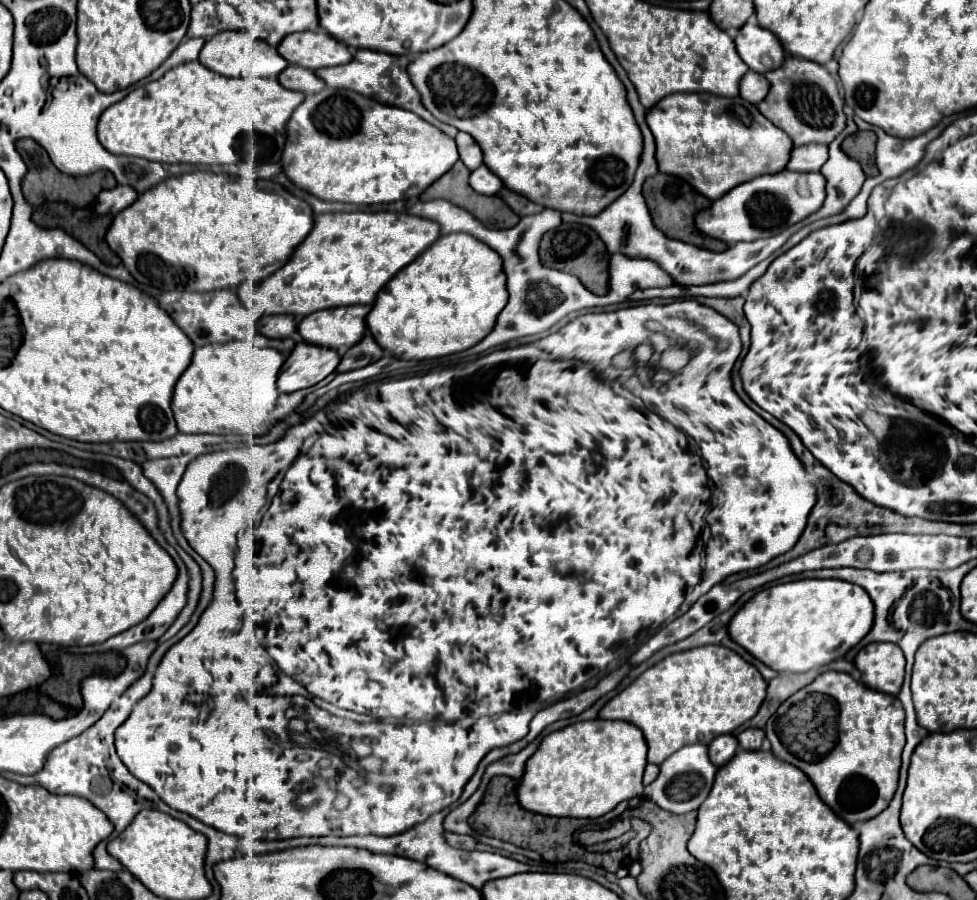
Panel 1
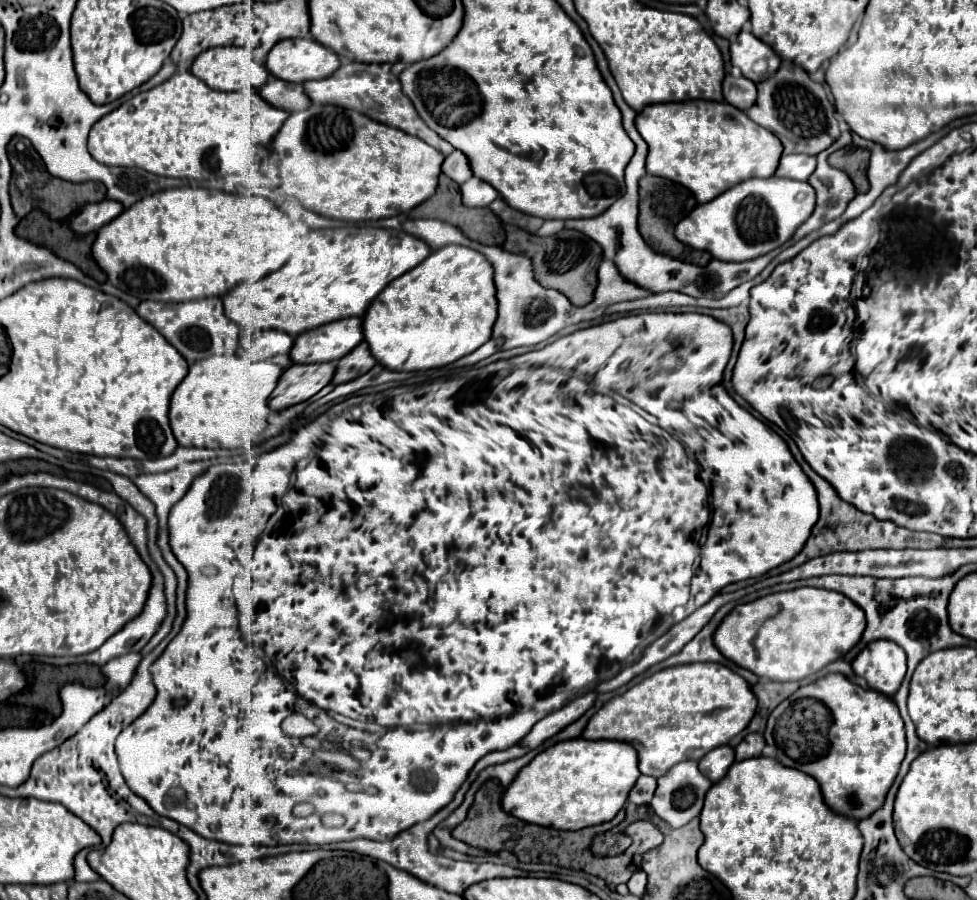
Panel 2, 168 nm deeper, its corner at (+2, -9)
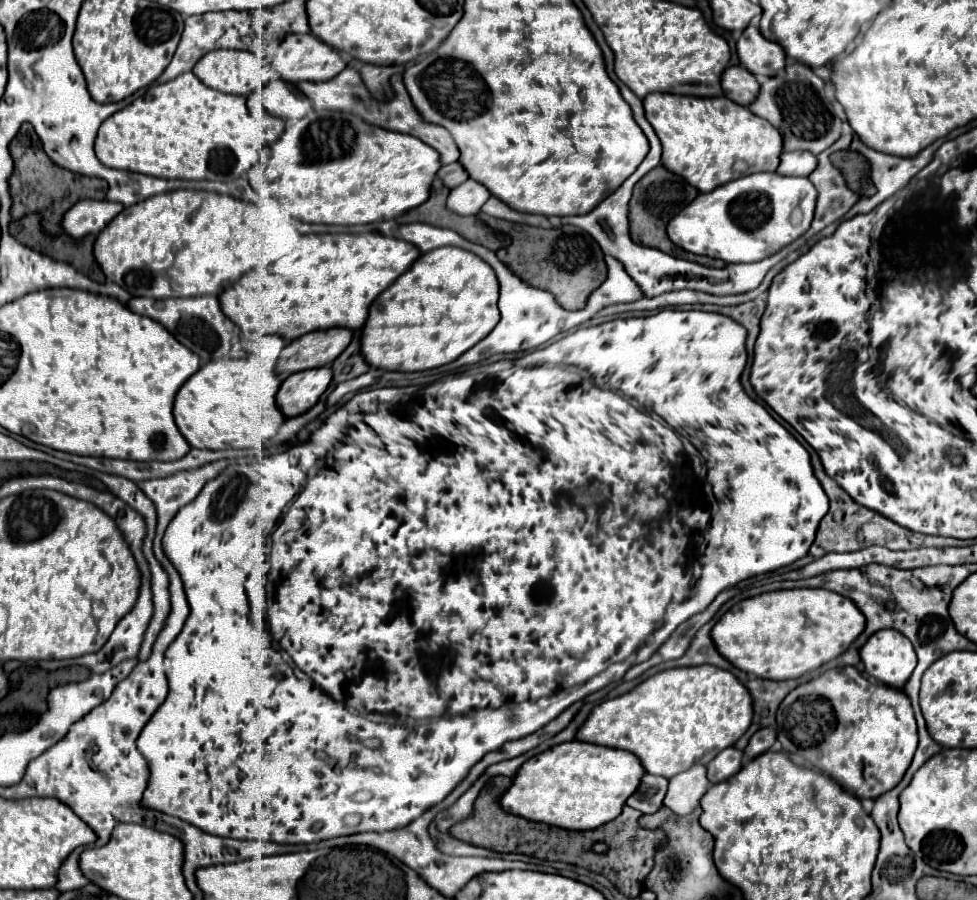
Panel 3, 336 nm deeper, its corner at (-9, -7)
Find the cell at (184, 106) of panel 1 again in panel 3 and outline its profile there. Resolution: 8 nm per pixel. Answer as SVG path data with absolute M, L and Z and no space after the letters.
M189 71L171 79L169 83L151 87L143 97L105 119L99 127L95 153L103 165L115 169L139 171L163 179L209 179L229 183L249 171L259 161L261 147L277 141L283 129L285 121L279 117L269 117L269 113L259 113L253 117L245 97L211 89Z

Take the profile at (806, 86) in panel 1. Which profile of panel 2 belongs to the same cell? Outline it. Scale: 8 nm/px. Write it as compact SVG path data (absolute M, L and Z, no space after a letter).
M784 63L770 79L758 83L758 99L746 111L746 115L754 119L754 123L774 133L782 141L784 153L818 155L820 151L810 151L810 147L828 149L840 135L834 107L828 101L824 87L820 83L814 83L808 73L794 63Z

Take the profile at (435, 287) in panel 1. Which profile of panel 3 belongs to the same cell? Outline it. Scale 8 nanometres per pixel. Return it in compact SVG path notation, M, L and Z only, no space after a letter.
M457 247L423 253L369 309L361 351L371 367L425 371L447 365L483 341L499 321L499 285L493 267Z

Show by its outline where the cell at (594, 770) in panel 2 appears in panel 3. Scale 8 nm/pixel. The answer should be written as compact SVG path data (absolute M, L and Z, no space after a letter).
M575 739L555 745L523 763L511 787L501 797L501 807L507 813L561 829L597 829L621 815L625 801L639 787L643 775L645 769L637 755Z

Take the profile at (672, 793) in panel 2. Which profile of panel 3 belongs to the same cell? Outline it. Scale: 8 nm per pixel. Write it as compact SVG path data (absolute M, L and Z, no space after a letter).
M693 765L691 769L669 779L669 791L665 795L665 805L679 817L687 817L699 807L701 797L709 789L707 769L703 765Z

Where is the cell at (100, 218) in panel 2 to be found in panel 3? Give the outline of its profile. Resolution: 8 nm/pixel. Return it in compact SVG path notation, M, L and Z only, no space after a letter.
M85 199L65 213L63 229L75 239L81 239L89 233L101 233L109 225L109 221L113 221L113 217L117 217L121 211L121 203Z

